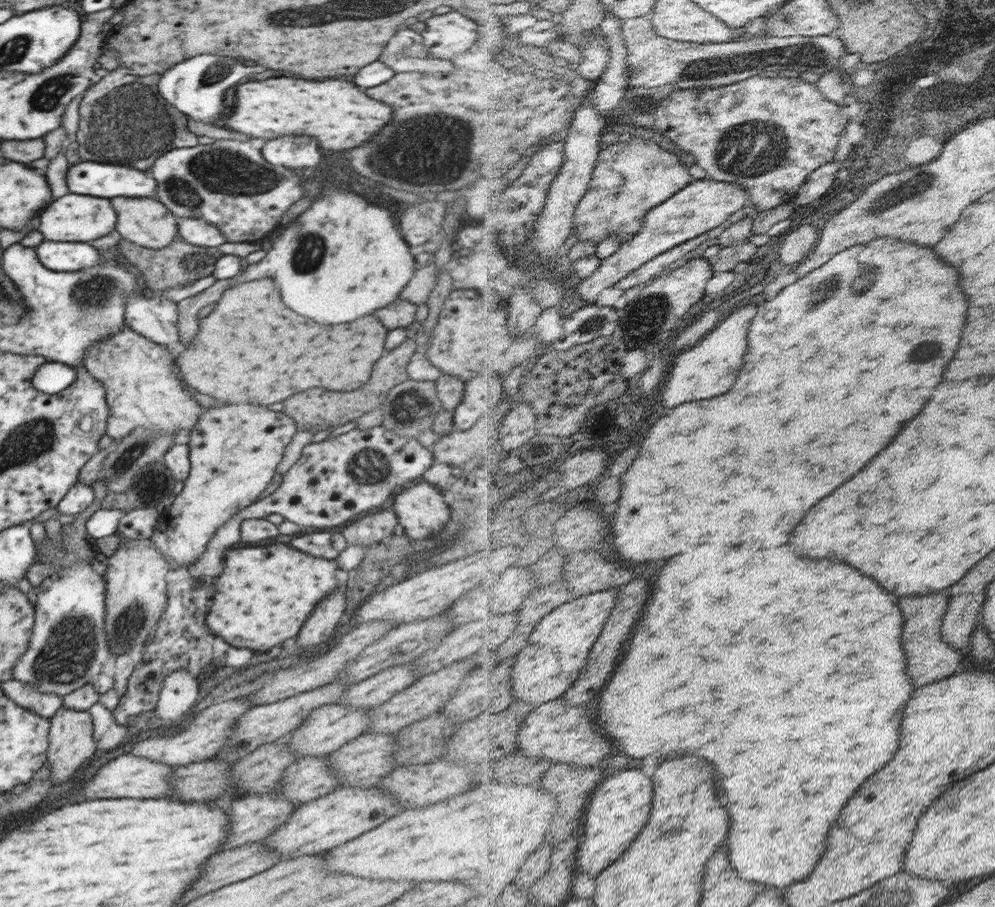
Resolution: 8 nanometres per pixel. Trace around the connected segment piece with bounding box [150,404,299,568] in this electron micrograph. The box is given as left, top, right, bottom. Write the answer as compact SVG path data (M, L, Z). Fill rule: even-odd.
M226 404L220 408L216 406L206 410L204 418L200 415L191 430L188 443L191 467L189 475L184 480L184 487L176 495L174 502L166 510L161 511L151 541L180 567L188 568L195 563L204 554L215 532L247 506L254 504L260 493L266 490L277 474L276 466L282 462L286 447L298 430L298 424L291 416L286 416L282 412L272 412L266 406L258 404Z

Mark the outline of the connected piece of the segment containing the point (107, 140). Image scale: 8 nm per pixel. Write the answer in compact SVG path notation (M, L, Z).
M122 66L100 74L98 82L85 92L79 105L80 119L76 136L78 148L82 148L82 160L102 160L102 164L122 164L136 170L148 170L152 162L164 152L198 145L198 136L186 126L186 116L159 96L157 82L160 77L160 73L139 77L130 74L129 68Z

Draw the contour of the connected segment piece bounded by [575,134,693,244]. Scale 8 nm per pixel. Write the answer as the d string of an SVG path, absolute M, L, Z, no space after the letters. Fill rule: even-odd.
M637 134L630 141L621 140L601 152L590 192L579 204L575 218L576 232L581 241L591 240L600 244L612 235L620 235L623 242L632 240L642 230L646 217L653 208L676 196L693 181L689 166L684 166L674 152L664 150L656 140L644 138L646 134Z

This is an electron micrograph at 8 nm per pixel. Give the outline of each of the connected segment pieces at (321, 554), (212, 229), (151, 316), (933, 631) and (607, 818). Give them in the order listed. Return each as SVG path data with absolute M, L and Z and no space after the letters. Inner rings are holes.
M316 532L316 534L306 534L306 536L300 536L300 538L294 538L290 542L290 546L306 552L306 554L312 554L316 558L326 558L326 560L332 560L336 558L342 550L345 550L348 542L345 536L342 534L332 534L332 532Z
M200 217L178 218L178 230L178 237L194 246L205 247L210 252L216 252L221 244L227 242L221 228Z
M147 291L125 300L126 325L142 337L166 346L179 341L177 302L152 297Z
M948 588L941 589L940 592L930 594L914 594L906 596L900 600L900 606L908 618L906 622L906 632L904 633L905 649L909 658L909 668L914 684L918 688L926 686L931 682L940 682L958 668L958 663L964 654L950 646L941 633L941 626L944 623L946 607L949 604L950 592Z
M626 770L620 776L611 776L595 790L587 810L585 835L580 840L579 872L589 872L592 876L600 876L606 869L612 867L636 842L636 839L650 824L654 812L655 782L644 770Z

